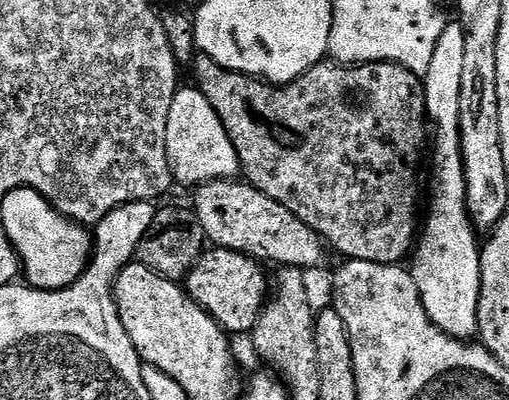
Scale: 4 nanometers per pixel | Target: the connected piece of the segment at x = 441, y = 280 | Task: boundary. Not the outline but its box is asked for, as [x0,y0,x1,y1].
[409,21,481,341]

